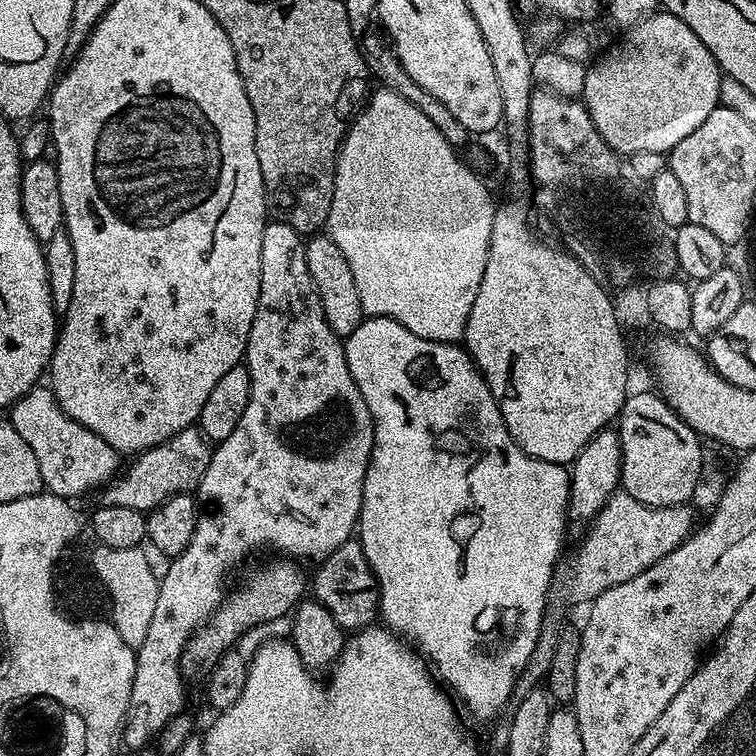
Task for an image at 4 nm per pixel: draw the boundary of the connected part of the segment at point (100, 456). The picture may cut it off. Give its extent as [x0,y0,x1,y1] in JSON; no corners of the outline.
[10,387,121,498]

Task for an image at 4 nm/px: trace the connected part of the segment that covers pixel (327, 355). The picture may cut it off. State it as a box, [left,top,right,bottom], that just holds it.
[122,222,374,750]

